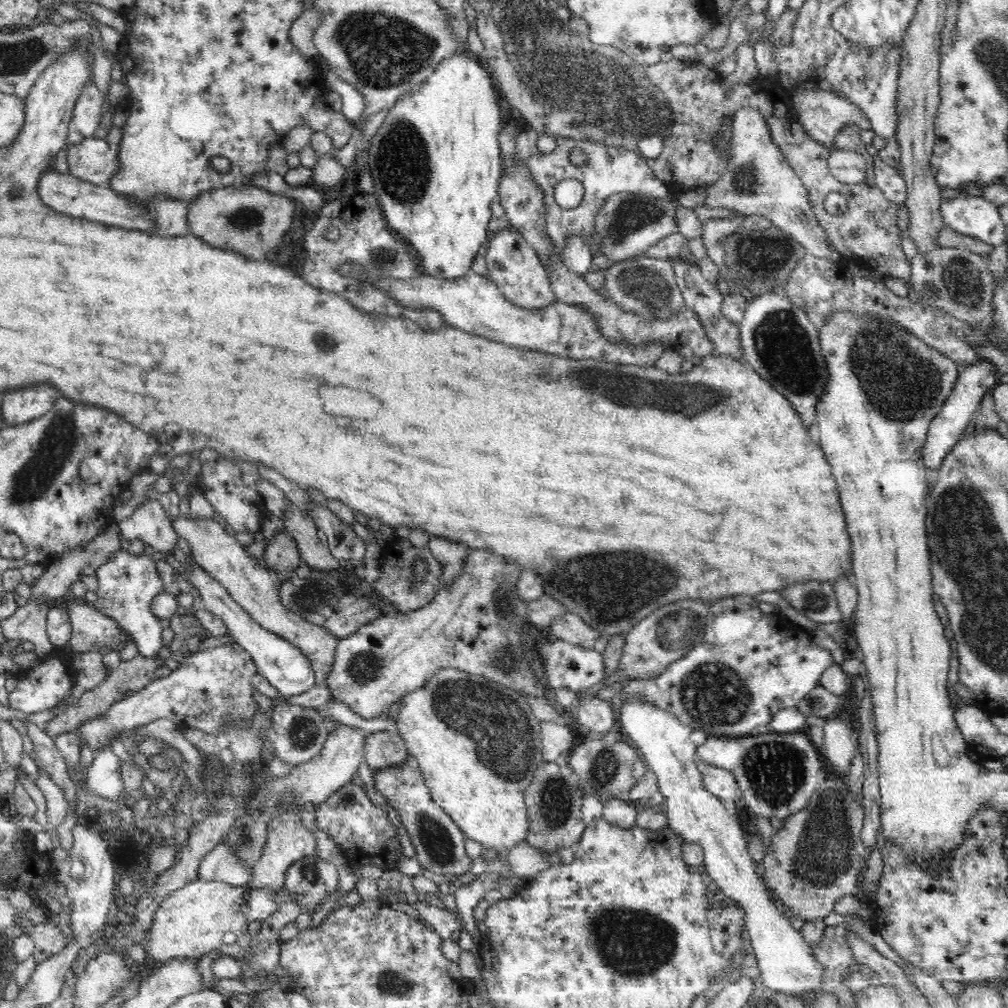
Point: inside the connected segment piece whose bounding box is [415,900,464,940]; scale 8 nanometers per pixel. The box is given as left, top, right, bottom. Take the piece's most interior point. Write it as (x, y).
(444, 922)

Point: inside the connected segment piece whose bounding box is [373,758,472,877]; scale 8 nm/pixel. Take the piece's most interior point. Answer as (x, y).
(438, 841)

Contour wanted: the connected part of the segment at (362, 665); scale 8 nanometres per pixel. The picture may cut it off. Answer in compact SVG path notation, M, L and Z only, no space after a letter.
M469 550L464 574L454 580L452 587L442 587L429 604L418 610L376 618L370 624L360 626L358 632L339 640L334 666L326 680L330 694L362 718L376 719L401 696L421 689L434 673L442 668L456 668L492 679L514 691L546 699L546 688L528 666L522 645L521 631L524 622L528 621L528 611L527 604L516 595L521 572L521 568L505 556L501 558L489 550Z

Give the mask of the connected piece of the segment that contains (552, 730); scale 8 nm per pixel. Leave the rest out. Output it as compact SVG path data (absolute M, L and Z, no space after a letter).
M543 722L541 724L541 738L543 742L543 759L554 762L564 752L570 752L574 746L572 728L566 722Z

